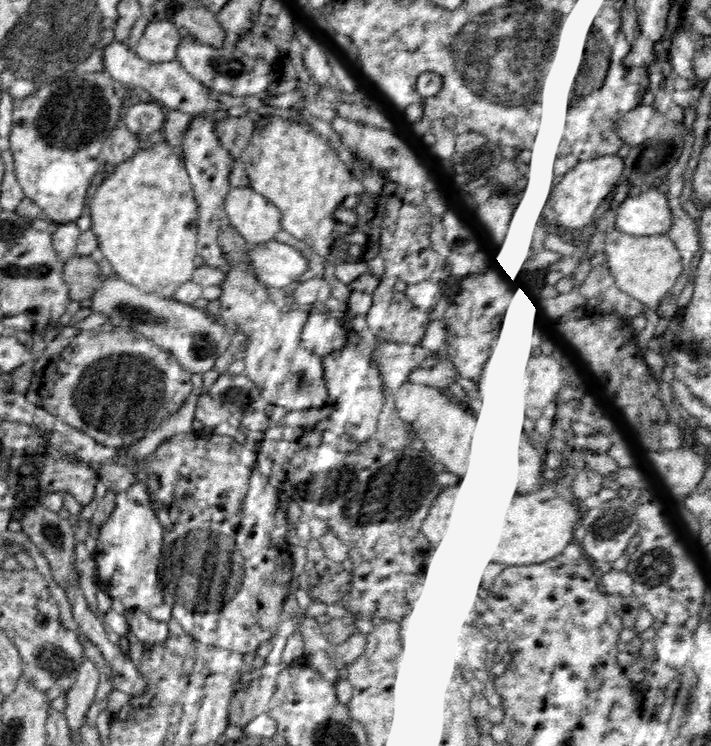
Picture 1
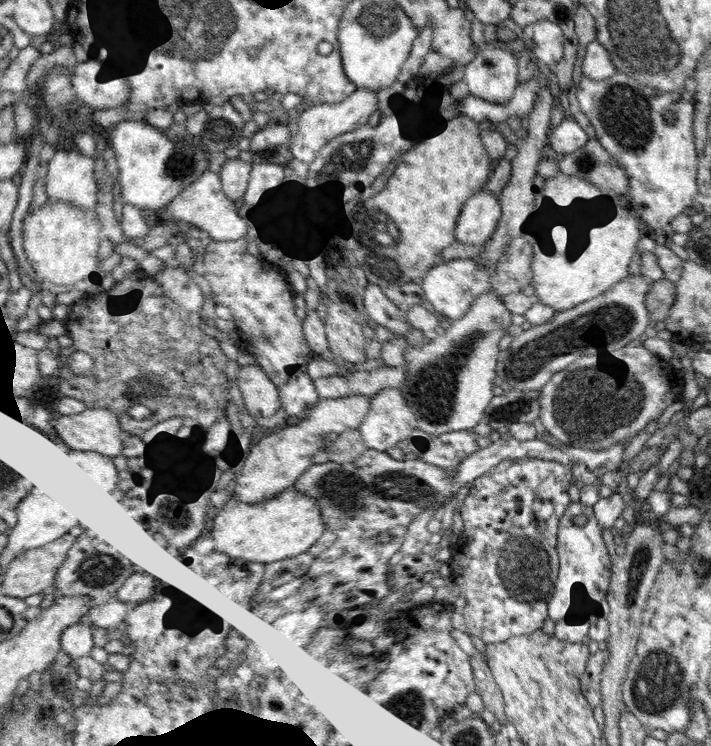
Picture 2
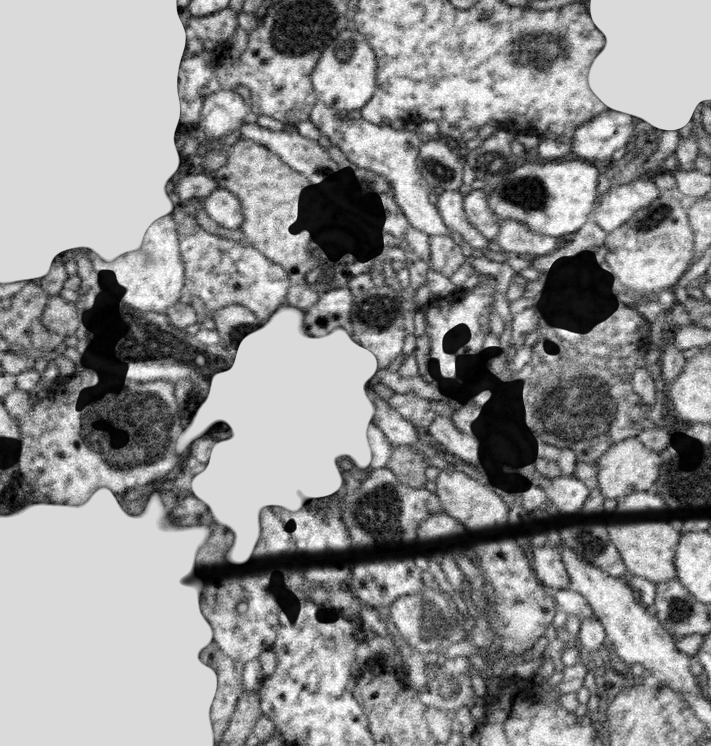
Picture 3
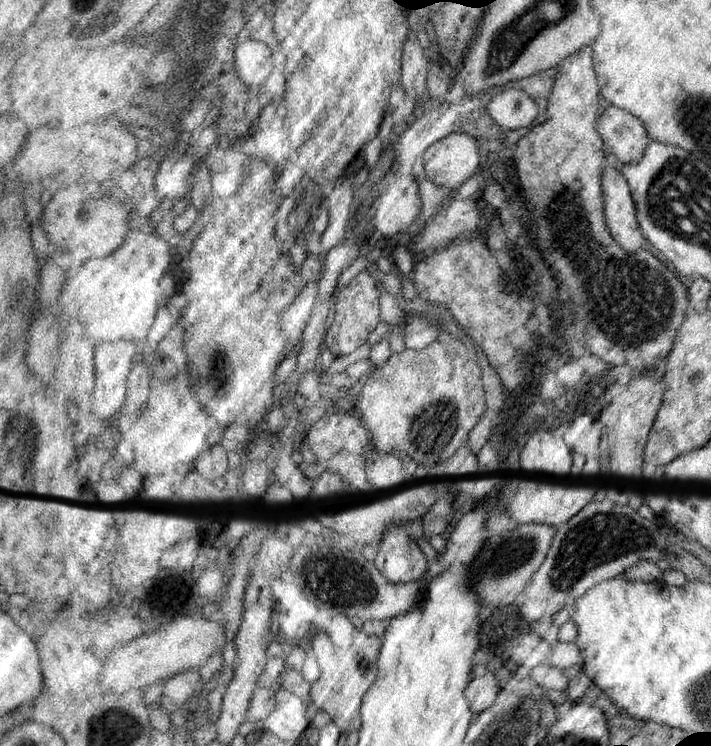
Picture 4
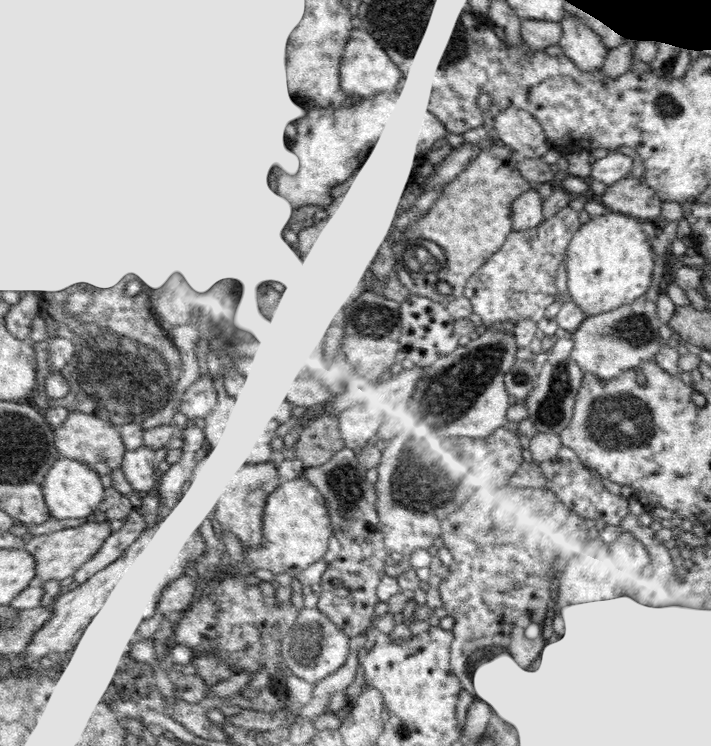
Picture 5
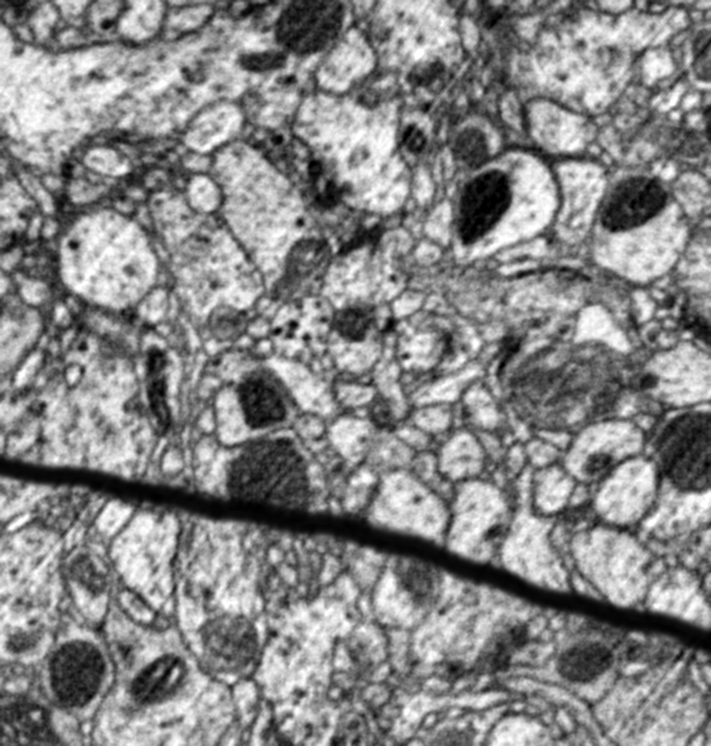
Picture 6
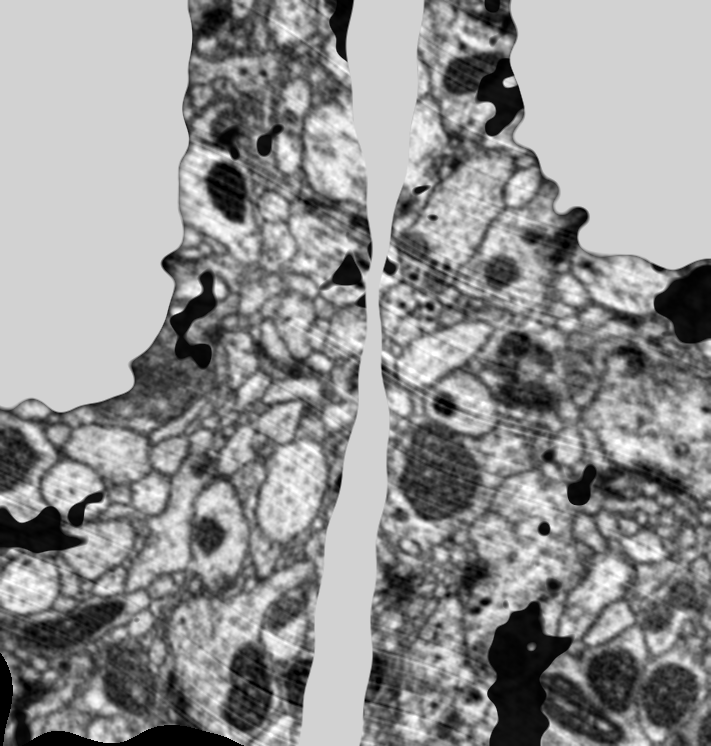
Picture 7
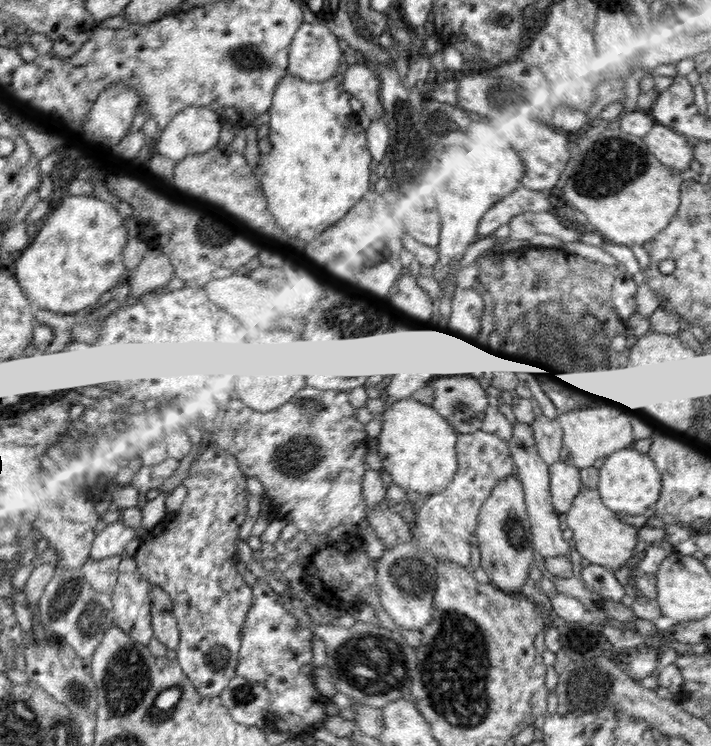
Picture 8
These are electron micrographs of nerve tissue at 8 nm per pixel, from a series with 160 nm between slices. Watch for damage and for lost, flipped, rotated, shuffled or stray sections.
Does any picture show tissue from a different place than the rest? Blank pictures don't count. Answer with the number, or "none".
4

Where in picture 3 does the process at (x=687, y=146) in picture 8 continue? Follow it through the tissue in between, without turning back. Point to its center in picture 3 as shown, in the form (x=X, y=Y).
(x=706, y=217)

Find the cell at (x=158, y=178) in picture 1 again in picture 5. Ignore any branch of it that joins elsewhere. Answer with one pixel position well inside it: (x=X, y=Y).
(x=608, y=264)

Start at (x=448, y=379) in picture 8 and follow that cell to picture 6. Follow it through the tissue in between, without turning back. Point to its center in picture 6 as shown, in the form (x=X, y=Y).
(x=385, y=374)

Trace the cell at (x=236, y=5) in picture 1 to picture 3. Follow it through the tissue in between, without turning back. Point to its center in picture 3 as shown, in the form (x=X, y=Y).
(x=220, y=26)

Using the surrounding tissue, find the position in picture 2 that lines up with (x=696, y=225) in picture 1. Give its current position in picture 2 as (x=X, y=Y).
(x=10, y=204)

